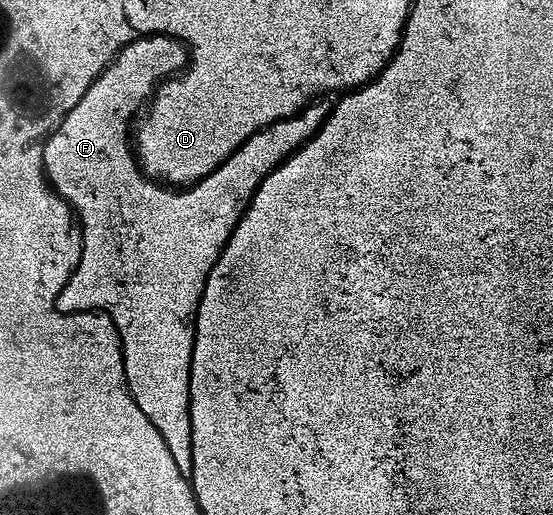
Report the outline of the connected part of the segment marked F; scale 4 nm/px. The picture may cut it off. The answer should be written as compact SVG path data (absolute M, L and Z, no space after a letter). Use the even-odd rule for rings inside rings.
M148 34L146 37L136 38L116 53L115 59L100 73L98 79L87 88L86 95L76 98L76 113L72 113L72 116L68 117L60 132L56 137L53 137L51 145L48 145L47 151L48 169L52 174L52 178L48 181L49 184L56 187L62 181L76 181L74 217L86 219L86 240L88 241L86 263L80 265L80 272L72 276L71 284L67 286L67 289L64 289L64 297L60 297L60 305L104 305L104 309L112 309L112 313L116 313L116 321L120 321L120 333L126 335L128 377L134 379L134 389L131 392L136 393L136 401L143 403L144 410L150 411L153 423L160 425L158 435L162 435L162 439L170 451L170 459L174 459L174 463L178 463L178 471L182 471L184 477L190 475L190 439L192 438L188 409L184 408L184 403L188 401L188 393L184 391L184 371L188 369L188 345L192 345L192 325L188 325L188 317L192 317L192 305L196 305L196 293L200 293L200 281L204 281L204 273L208 273L208 265L214 264L220 258L224 244L230 239L234 227L240 221L240 216L244 213L245 207L248 206L248 200L253 197L253 193L261 185L262 179L320 129L321 123L328 118L333 106L333 102L329 98L317 98L296 115L284 120L276 120L274 123L268 124L266 128L259 129L250 139L246 139L245 143L240 144L238 150L232 152L217 169L210 171L210 175L206 175L195 185L180 187L175 193L168 193L148 184L148 181L144 181L143 177L140 177L140 174L136 171L136 167L132 163L134 158L129 157L128 149L125 149L125 121L128 121L128 116L131 116L132 109L143 106L153 96L160 81L181 72L187 66L187 62L187 46L176 37L164 34ZM152 325L172 325L172 329L152 329Z

